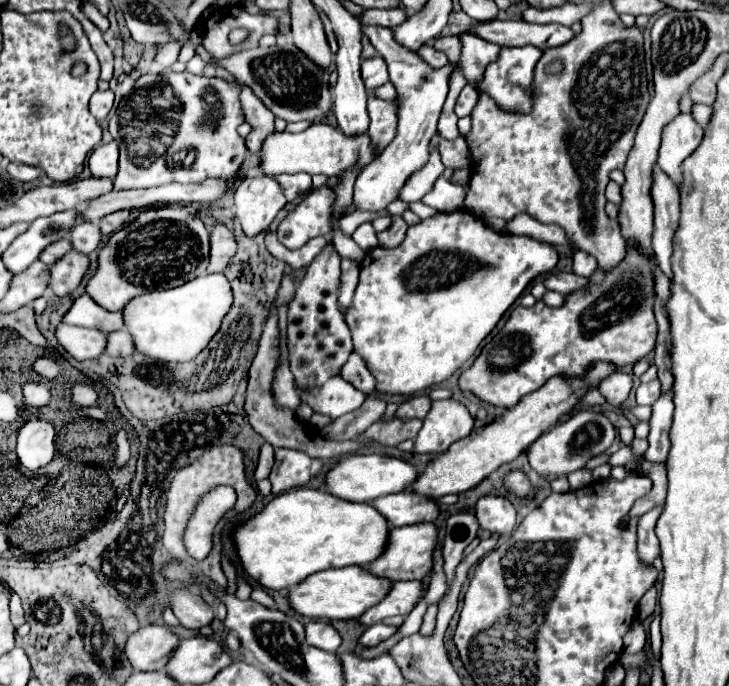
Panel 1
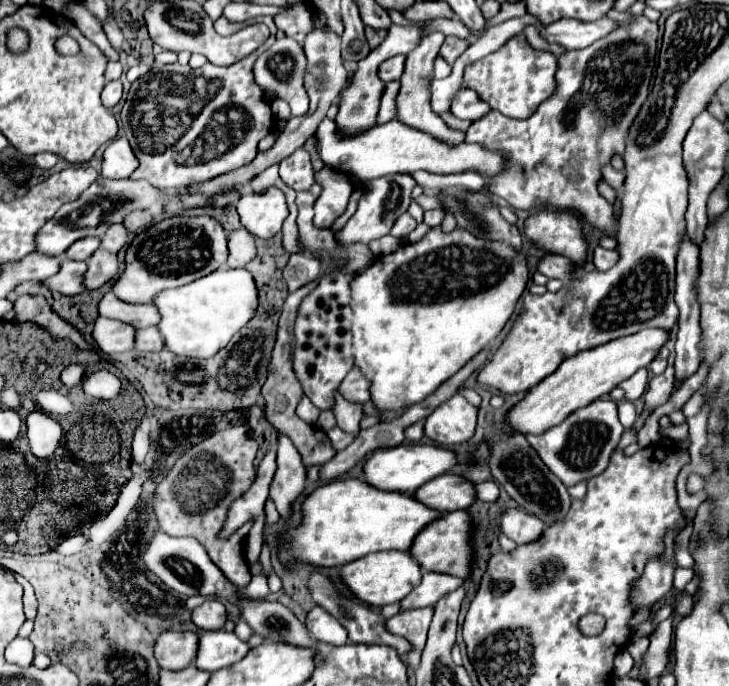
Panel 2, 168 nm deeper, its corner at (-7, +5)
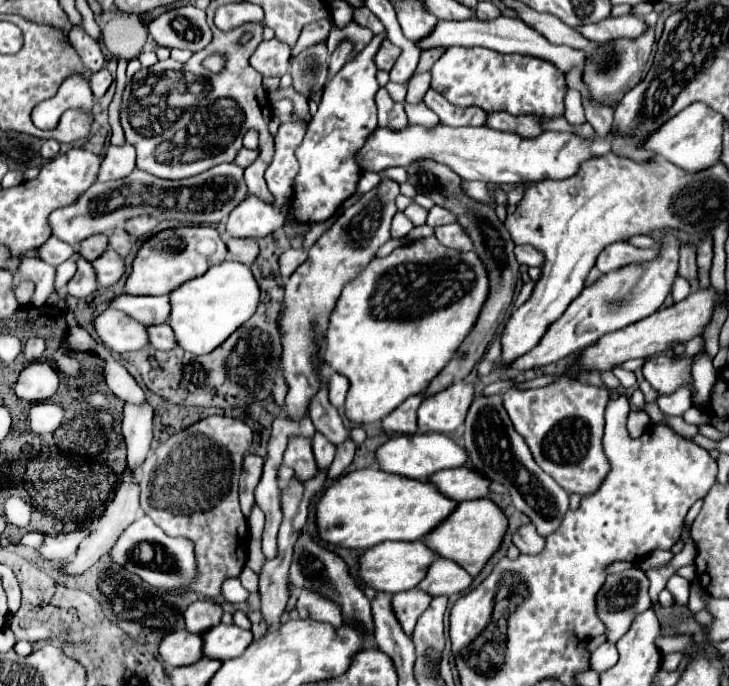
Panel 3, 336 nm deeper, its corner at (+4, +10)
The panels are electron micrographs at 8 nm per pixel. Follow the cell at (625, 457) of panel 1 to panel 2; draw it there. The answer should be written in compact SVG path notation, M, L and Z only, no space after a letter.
M669 363L667 369L661 375L651 377L647 393L645 393L645 407L659 407L659 405L663 405L669 399L671 391L673 391L673 381L675 381L675 369Z

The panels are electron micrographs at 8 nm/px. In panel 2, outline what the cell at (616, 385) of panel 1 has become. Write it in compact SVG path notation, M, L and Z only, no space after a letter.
M639 369L639 373L631 375L627 381L623 381L619 387L625 389L625 399L629 401L637 401L643 393L645 393L645 387L647 387L647 369Z

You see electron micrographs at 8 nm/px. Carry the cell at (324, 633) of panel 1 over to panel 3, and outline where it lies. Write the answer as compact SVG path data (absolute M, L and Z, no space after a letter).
M302 590L296 610L300 614L302 620L316 620L316 622L326 622L332 624L334 628L340 628L342 616L340 616L340 608L328 600L324 600L320 594L312 594L308 590Z

